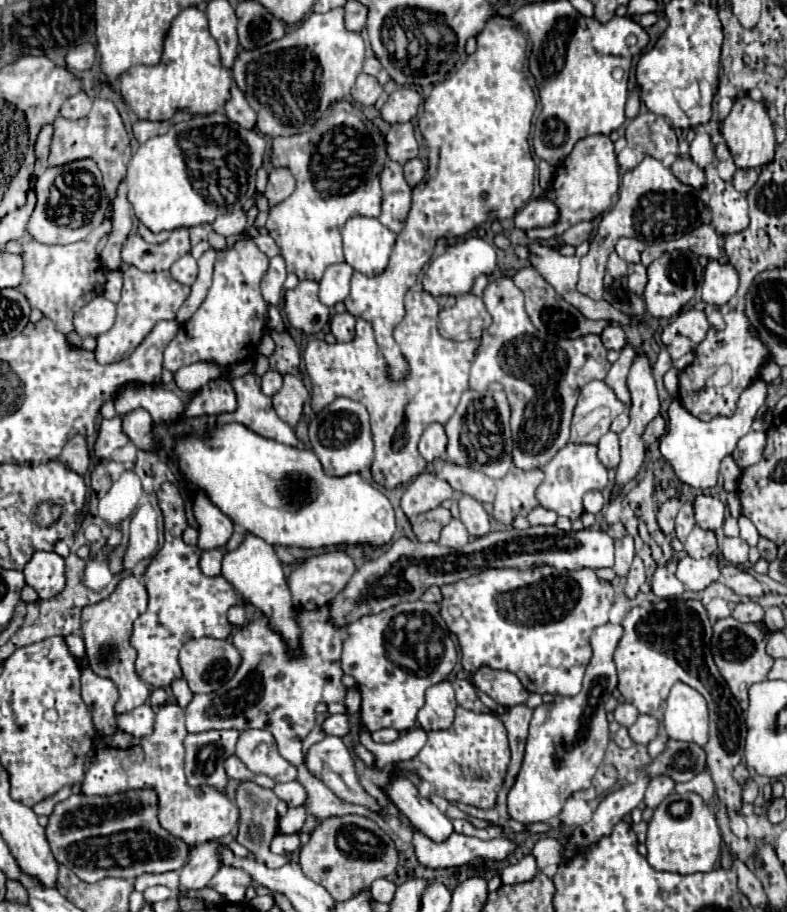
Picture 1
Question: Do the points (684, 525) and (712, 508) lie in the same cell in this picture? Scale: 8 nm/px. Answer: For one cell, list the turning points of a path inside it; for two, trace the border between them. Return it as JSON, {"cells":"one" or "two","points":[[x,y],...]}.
{"cells":"two","points":[[692,500],[697,526]]}

